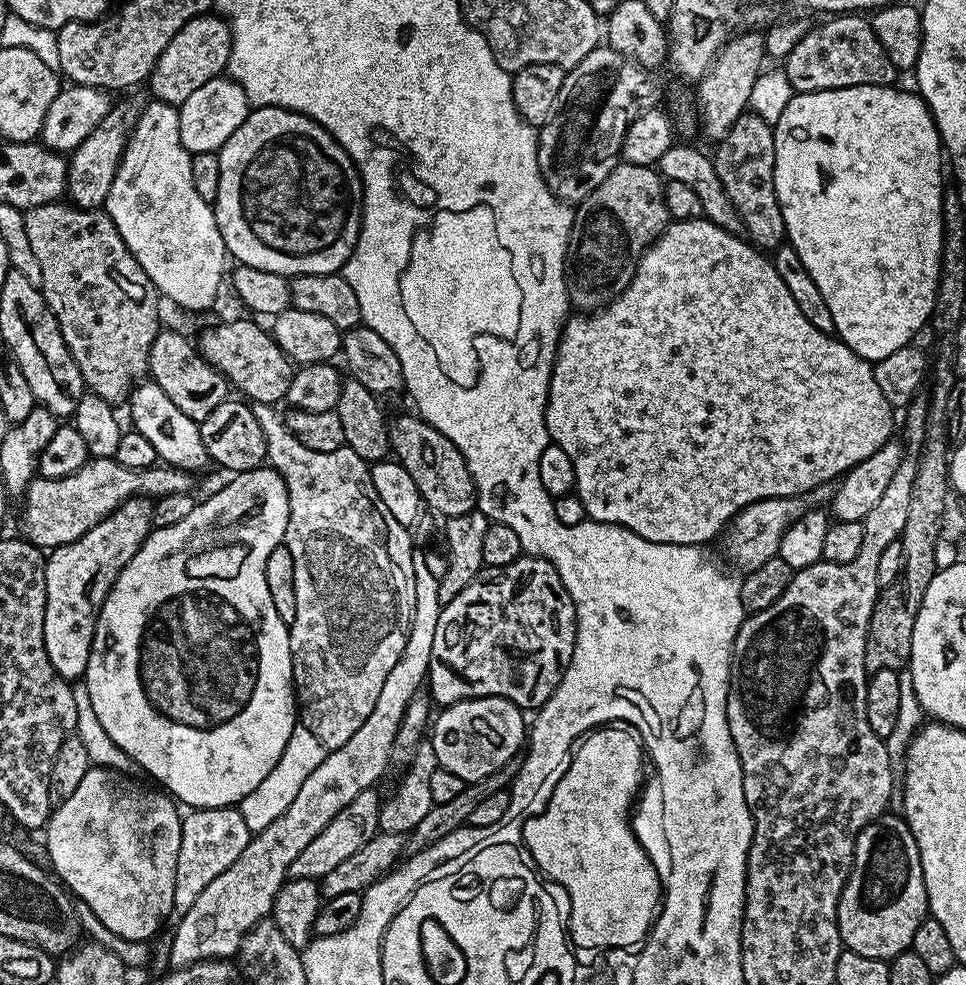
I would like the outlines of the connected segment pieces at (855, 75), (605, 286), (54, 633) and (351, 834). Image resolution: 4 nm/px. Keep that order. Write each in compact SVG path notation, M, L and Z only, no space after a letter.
M836 14L825 20L828 21L821 28L809 27L805 36L794 46L794 50L790 50L790 54L782 61L786 78L790 78L793 93L834 90L850 86L882 86L883 84L892 86L897 83L898 70L894 62L890 62L890 54L882 50L882 42L878 42L878 34L874 34L871 19L867 15Z
M620 162L602 186L575 205L566 261L568 298L573 309L591 314L618 299L630 286L644 252L669 223L665 185L655 167Z
M143 496L122 502L98 526L86 530L80 540L51 549L44 561L46 574L46 614L44 645L50 666L60 677L76 682L83 677L96 629L96 615L110 594L118 574L138 554L142 542L152 531L153 501Z
M376 788L362 790L362 794L358 794L358 798L350 802L350 806L338 810L338 814L330 818L330 826L326 826L326 830L322 830L322 834L318 834L318 838L308 843L302 849L302 854L298 854L294 862L290 862L288 876L293 880L310 878L320 882L326 874L330 874L330 870L334 870L334 866L340 866L342 862L346 862L350 854L358 854L358 850L362 850L362 846L366 846L366 842L370 842L370 838L374 838L380 831L382 796L378 793Z

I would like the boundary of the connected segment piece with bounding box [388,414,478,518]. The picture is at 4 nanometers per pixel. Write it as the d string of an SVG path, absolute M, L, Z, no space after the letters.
M419 415L400 416L388 426L388 437L395 459L401 461L406 470L410 470L410 478L414 478L414 486L418 486L420 499L444 518L458 514L470 514L478 504L476 483L468 469L466 458L434 426L430 426Z

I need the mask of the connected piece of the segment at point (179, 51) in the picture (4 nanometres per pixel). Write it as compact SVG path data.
M216 14L196 16L186 22L186 26L170 38L170 46L162 50L162 58L158 58L146 81L147 87L152 87L151 95L173 106L186 102L194 90L206 86L206 82L217 79L227 69L231 49L232 29L227 19Z

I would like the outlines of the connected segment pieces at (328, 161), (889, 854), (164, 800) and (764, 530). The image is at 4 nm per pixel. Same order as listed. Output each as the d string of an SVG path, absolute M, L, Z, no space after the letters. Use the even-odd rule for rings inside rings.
M257 108L249 111L248 117L230 134L227 142L218 153L222 166L222 178L218 178L218 198L214 205L218 230L224 239L224 247L229 257L233 256L236 264L254 266L254 270L270 270L279 276L301 276L302 274L339 273L352 256L360 233L360 215L364 213L364 183L360 181L358 170L352 159L342 150L342 146L316 120L303 116L300 112L291 112L285 108Z
M892 815L870 821L856 836L852 869L836 915L840 939L847 951L889 962L911 949L914 930L929 915L924 871L914 834L903 818Z
M93 766L89 768L88 772L82 777L82 782L78 782L78 786L74 789L74 794L70 794L61 804L53 807L52 815L48 817L46 831L43 833L43 835L45 834L44 840L48 843L48 860L52 863L53 868L51 868L51 871L58 877L59 883L63 885L81 905L84 903L85 906L88 907L87 911L91 913L91 915L99 918L102 922L102 926L106 926L106 930L110 930L114 934L118 934L127 940L142 940L145 942L151 941L151 936L163 926L164 919L166 919L168 915L173 915L174 874L178 866L178 846L182 842L182 826L180 825L182 812L179 812L181 809L178 807L177 801L173 799L171 795L165 794L155 787L152 788L147 788L146 785L139 784L138 781L131 780L128 776L119 776L118 773L111 772L108 768Z
M835 483L823 484L809 492L803 492L800 496L779 496L778 498L766 498L746 506L737 516L732 518L723 533L722 541L728 547L728 552L736 556L736 564L741 568L741 573L747 574L758 570L762 562L770 562L770 558L780 555L782 538L789 524L802 518L808 512L815 512L831 505L836 497L837 485Z

